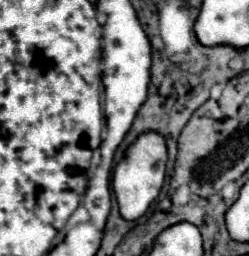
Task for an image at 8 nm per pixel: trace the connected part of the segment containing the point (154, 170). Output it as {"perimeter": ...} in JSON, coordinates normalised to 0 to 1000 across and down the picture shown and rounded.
{"perimeter":[[[586,512],[554,527],[554,543],[514,574],[498,629],[474,629],[458,652],[450,684],[450,738],[474,777],[474,809],[498,855],[546,863],[586,832],[602,793],[635,770],[651,723],[659,723],[659,684],[667,684],[667,629],[675,629],[675,590],[667,590],[667,543],[635,512]]]}

